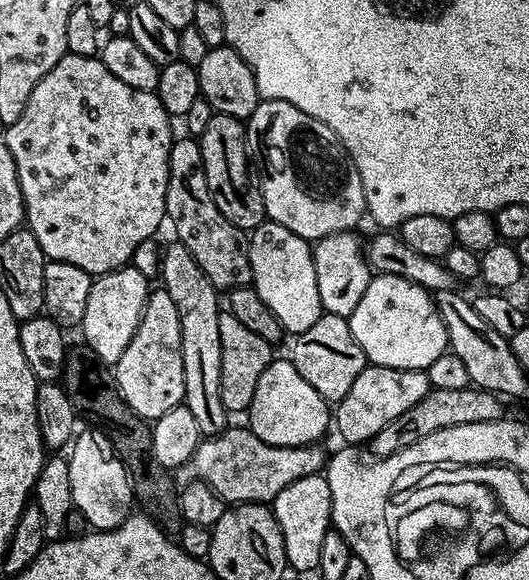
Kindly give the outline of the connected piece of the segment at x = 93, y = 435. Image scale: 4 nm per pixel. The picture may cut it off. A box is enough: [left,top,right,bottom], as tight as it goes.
[68,429,133,531]

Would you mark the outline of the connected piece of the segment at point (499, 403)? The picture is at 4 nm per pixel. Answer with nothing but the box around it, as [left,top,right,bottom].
[366,386,505,458]

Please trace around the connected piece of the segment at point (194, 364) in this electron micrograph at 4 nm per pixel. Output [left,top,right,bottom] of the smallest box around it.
[158,242,230,437]

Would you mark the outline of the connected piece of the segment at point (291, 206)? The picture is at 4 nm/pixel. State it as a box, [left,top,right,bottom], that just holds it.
[246,99,366,242]

